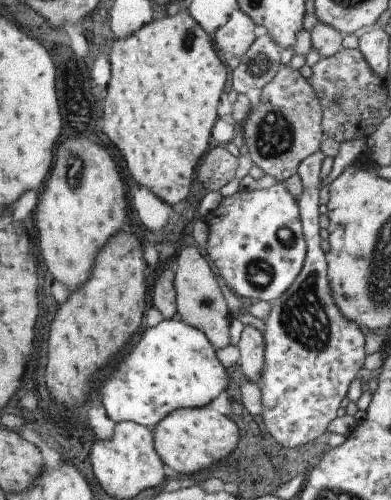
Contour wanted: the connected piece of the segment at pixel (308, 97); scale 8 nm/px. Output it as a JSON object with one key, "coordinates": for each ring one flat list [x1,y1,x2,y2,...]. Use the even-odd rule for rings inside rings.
{"coordinates":[[280,65,278,72,259,92,253,96,253,105,247,120,242,124,244,140,250,160,263,174,273,176,278,183,290,180,296,174,296,167,303,158,319,148,324,136,321,132,321,112,318,99,310,82,290,67]]}

